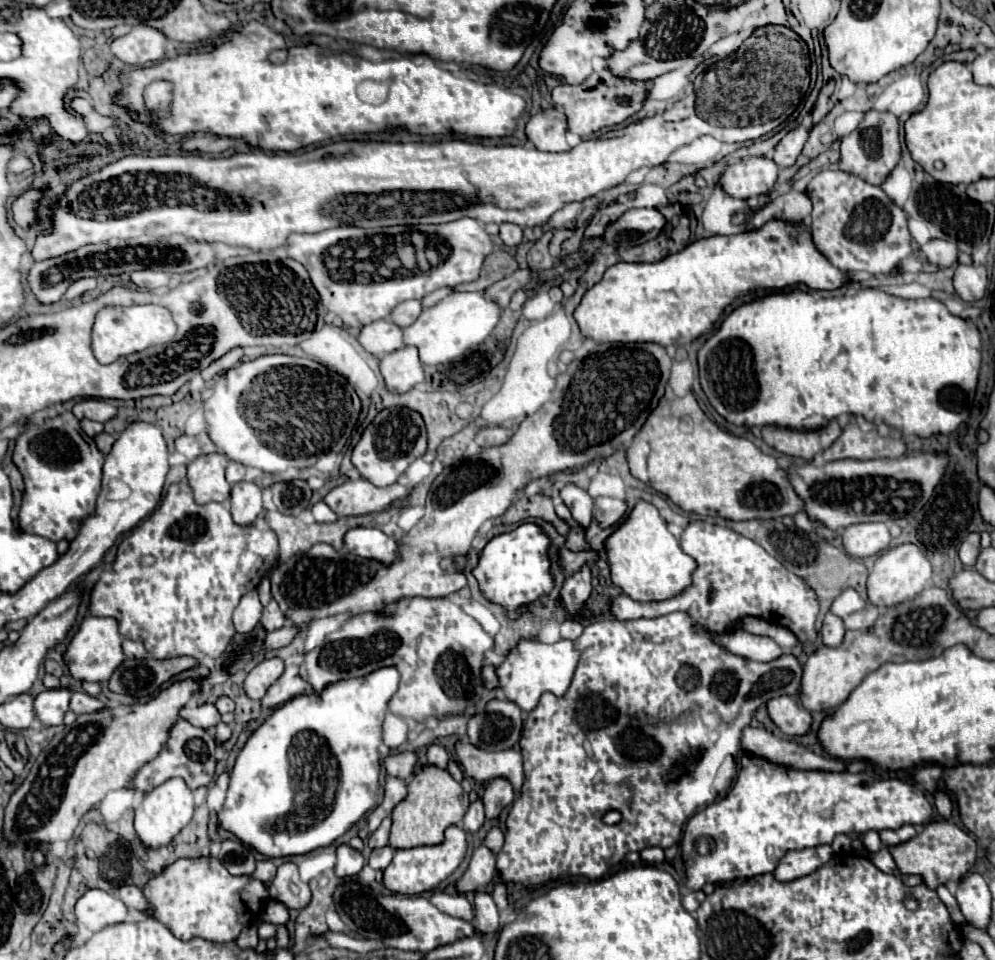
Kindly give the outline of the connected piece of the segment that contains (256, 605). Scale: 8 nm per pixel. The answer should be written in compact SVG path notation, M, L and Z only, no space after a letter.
M252 590L242 598L238 608L234 610L236 632L242 636L250 636L252 630L256 628L258 620L260 620L260 612L262 612L262 604L258 600L258 592Z

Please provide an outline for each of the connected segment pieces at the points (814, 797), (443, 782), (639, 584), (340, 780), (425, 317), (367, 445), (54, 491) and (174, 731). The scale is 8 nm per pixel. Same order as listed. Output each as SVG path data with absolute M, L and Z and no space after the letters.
M742 754L742 768L740 768L740 774L732 786L732 790L728 792L728 796L724 800L718 800L718 802L712 802L708 804L704 810L696 812L688 824L686 824L686 830L684 830L684 836L682 836L682 860L684 860L684 866L686 866L686 888L688 890L700 890L706 882L712 882L712 884L720 884L720 882L730 882L730 880L738 880L738 878L752 878L752 876L758 876L758 874L766 874L766 872L774 872L774 868L778 866L778 862L784 858L786 850L802 850L802 848L810 848L810 846L820 846L820 844L832 844L834 836L836 834L866 834L870 830L898 830L900 826L904 824L926 824L930 814L932 814L932 806L930 802L926 800L924 792L920 786L912 784L912 782L906 782L906 780L896 780L896 778L888 778L888 780L876 780L868 774L850 774L850 772L822 772L822 770L790 770L786 766L778 766L774 762L768 762L764 758L758 758L754 754Z
M424 766L412 778L412 782L408 782L408 798L404 802L400 802L392 812L390 846L394 850L408 850L408 848L416 848L416 846L442 844L444 830L448 826L460 824L468 806L470 806L468 794L448 774L448 770L440 770L436 766Z
M640 500L634 506L630 518L606 540L606 548L612 582L636 602L668 600L692 586L696 562L684 554L678 540L668 532L660 512L648 502Z
M384 666L384 668L378 668L362 678L346 678L342 682L334 682L334 684L326 686L322 692L300 694L300 696L292 698L290 702L282 704L280 708L276 708L274 714L270 718L266 718L266 722L248 738L246 746L242 748L242 752L236 758L234 770L230 774L228 796L226 796L224 808L218 812L222 828L232 832L236 838L250 844L252 848L256 848L260 854L264 854L268 858L308 854L312 850L330 846L334 840L338 840L342 834L346 834L364 814L368 814L376 806L376 792L380 790L380 752L378 752L378 746L382 744L382 722L384 722L388 702L398 690L398 684L400 684L398 670L394 666Z
M454 292L432 308L424 308L420 318L404 330L404 344L416 346L424 364L454 362L464 352L482 344L500 322L502 308L484 292Z
M408 408L382 410L374 422L364 430L360 442L352 452L352 464L374 486L390 486L398 482L404 470L426 452L426 430L422 416Z
M62 412L56 418L48 418L42 426L30 428L28 432L18 436L12 460L14 460L16 468L20 470L24 484L26 484L26 490L22 496L22 506L20 506L20 518L18 518L20 528L28 534L36 534L36 536L48 538L52 542L74 540L84 518L94 512L96 498L100 492L102 464L106 460L106 456L96 448L94 440L82 432L80 420L72 412Z
M180 718L170 728L170 742L166 742L166 746L162 748L162 754L158 754L158 758L150 760L134 775L131 788L148 793L170 778L182 778L186 786L190 786L192 790L200 786L208 786L214 778L214 768L216 768L214 750L216 750L216 742L206 730L196 728L190 722Z

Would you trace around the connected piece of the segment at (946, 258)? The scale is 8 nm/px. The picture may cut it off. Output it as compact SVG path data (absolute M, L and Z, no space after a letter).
M930 240L920 250L926 254L928 262L938 266L938 268L952 266L952 264L956 264L956 258L958 258L956 244L952 244L948 240Z

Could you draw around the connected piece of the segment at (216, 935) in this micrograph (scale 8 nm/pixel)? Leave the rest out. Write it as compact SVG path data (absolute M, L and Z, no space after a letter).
M182 858L154 876L144 886L144 896L154 908L154 918L166 924L180 940L200 936L212 942L230 942L238 938L244 926L260 920L268 900L268 888L248 876L238 878L228 874L216 858Z

